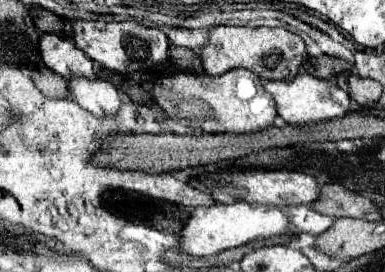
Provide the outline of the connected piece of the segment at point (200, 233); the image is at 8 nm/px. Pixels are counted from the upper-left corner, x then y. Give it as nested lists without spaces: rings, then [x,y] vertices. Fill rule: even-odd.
[[[247,202],[213,204],[213,206],[193,210],[191,220],[187,220],[183,230],[179,232],[179,238],[181,238],[179,250],[191,256],[211,256],[221,250],[247,244],[257,238],[271,238],[271,236],[283,236],[283,234],[295,234],[295,230],[281,208],[249,206]]]

